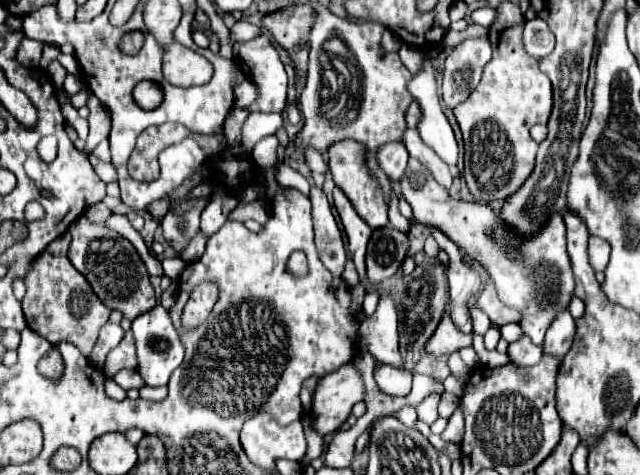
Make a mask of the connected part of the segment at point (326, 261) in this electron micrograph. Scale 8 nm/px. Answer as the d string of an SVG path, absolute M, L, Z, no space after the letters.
M311 187L309 199L313 203L313 229L319 259L335 277L341 277L347 263L347 251L343 245L341 229L333 217L329 199L323 189L317 187Z

